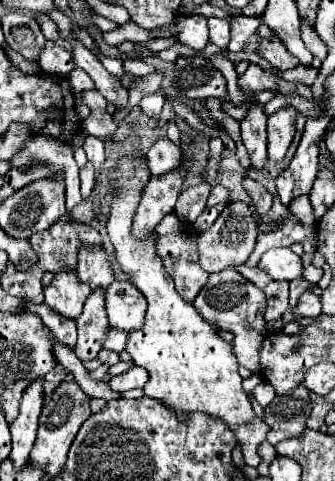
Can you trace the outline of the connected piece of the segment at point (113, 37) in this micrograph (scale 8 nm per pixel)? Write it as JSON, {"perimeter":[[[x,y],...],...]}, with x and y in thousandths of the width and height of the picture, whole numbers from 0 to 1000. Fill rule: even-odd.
{"perimeter":[[[382,44],[382,48],[358,52],[346,64],[310,69],[304,81],[322,94],[358,94],[370,85],[394,85],[394,89],[406,89],[406,85],[442,85],[448,81],[448,69],[436,60],[424,60],[424,56],[412,56],[406,48]]]}

